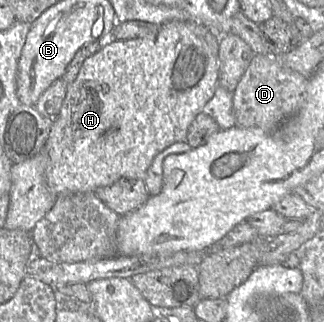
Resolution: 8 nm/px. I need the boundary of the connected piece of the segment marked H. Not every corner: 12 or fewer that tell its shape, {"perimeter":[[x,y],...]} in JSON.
{"perimeter":[[207,27],[109,38],[44,150],[56,194],[145,179],[220,64]]}

